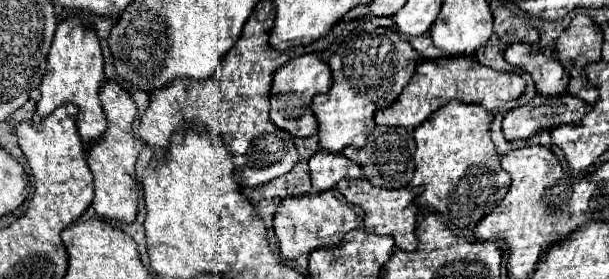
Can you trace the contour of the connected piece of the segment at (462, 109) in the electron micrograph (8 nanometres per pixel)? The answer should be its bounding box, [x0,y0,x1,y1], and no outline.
[410,101,510,229]

